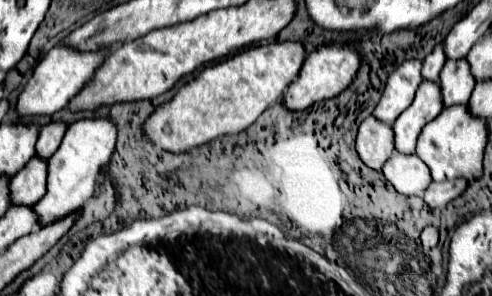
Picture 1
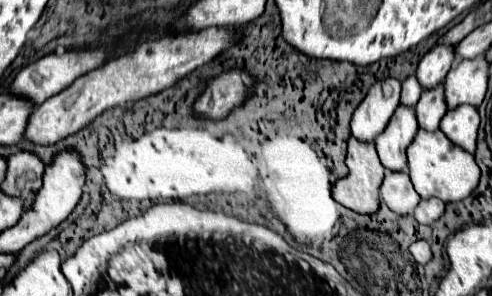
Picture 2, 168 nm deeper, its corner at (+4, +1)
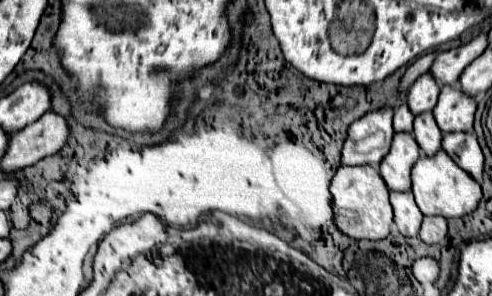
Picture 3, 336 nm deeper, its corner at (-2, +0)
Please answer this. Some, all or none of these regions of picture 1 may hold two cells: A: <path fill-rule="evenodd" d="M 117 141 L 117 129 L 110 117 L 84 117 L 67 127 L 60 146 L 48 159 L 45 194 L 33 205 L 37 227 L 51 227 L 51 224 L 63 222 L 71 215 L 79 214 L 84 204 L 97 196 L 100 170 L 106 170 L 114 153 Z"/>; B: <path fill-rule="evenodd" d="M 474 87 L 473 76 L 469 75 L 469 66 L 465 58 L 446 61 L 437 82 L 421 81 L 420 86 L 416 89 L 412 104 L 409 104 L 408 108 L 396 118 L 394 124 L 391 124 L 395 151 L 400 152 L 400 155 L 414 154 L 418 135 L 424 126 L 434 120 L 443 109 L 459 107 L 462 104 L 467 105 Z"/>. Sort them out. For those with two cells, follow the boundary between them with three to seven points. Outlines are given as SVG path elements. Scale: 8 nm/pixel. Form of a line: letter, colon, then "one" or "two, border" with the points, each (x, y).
A: one
B: two, border (438, 81), (440, 103), (443, 108)

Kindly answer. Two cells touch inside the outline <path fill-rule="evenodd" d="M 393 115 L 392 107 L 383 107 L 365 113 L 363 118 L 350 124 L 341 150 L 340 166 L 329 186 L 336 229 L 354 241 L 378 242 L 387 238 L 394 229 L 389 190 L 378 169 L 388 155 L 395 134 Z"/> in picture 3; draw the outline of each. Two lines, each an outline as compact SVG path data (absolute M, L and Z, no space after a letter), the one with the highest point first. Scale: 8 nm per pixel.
M383 107L365 113L363 118L352 122L348 127L347 137L341 150L340 166L370 165L379 168L384 157L388 155L395 134L393 115L394 110L392 107Z
M370 165L339 166L329 186L337 231L354 241L378 242L387 238L394 229L393 207L389 202L389 190L378 168Z

